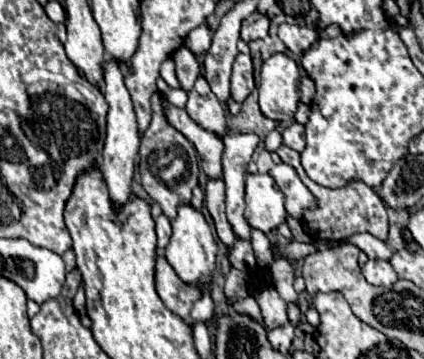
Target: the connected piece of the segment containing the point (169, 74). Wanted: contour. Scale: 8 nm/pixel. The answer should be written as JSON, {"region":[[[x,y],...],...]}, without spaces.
{"region":[[[167,59],[163,65],[161,65],[161,77],[165,79],[165,83],[171,87],[171,89],[179,89],[179,81],[175,77],[175,63],[171,59]]]}

